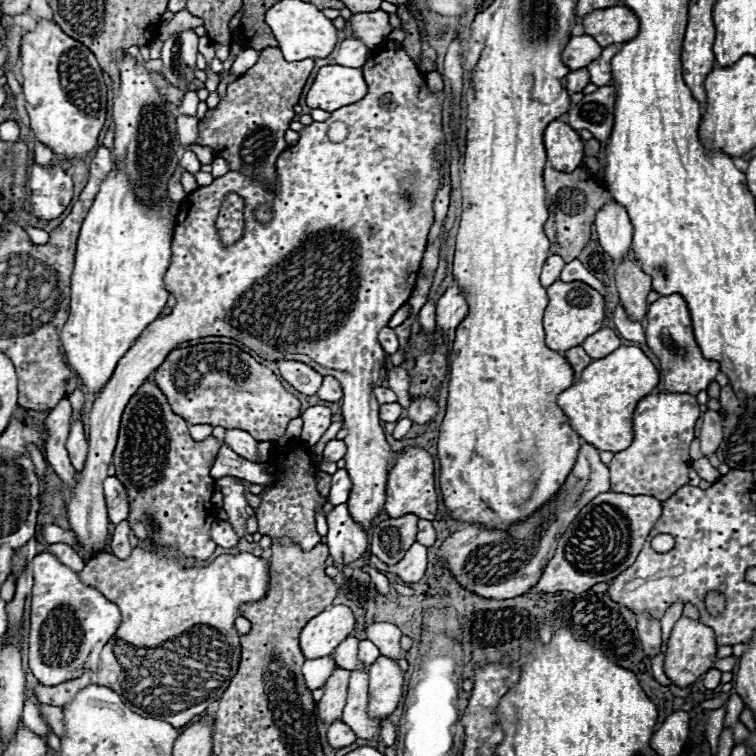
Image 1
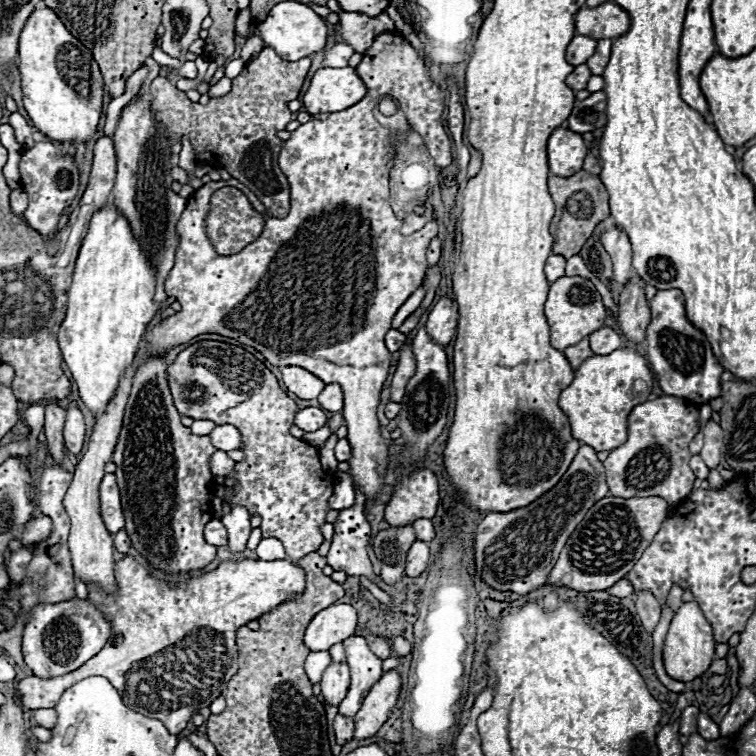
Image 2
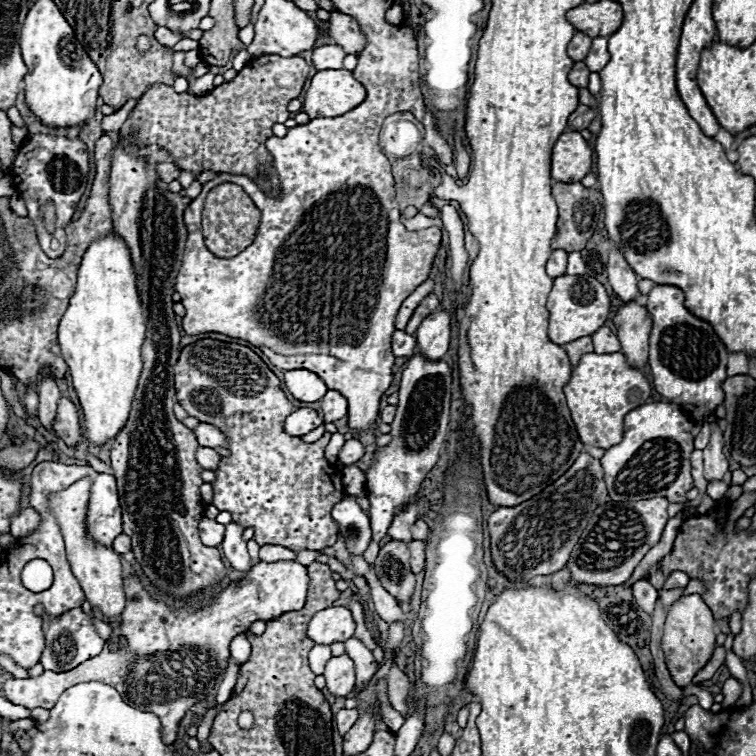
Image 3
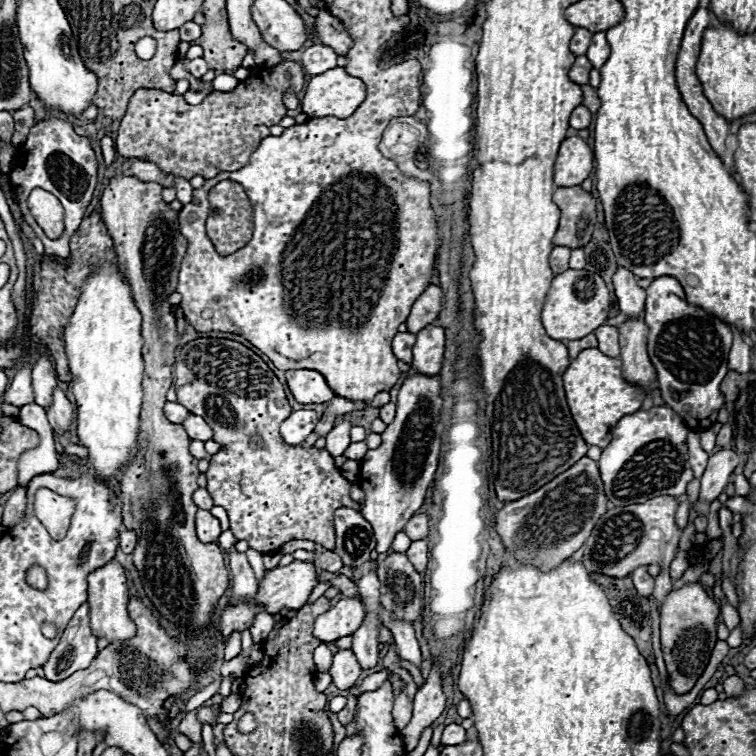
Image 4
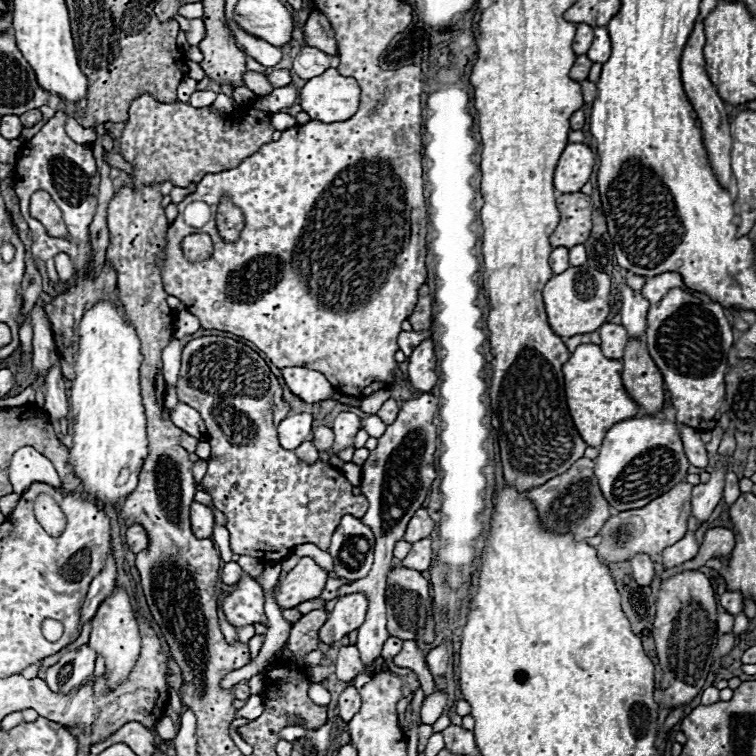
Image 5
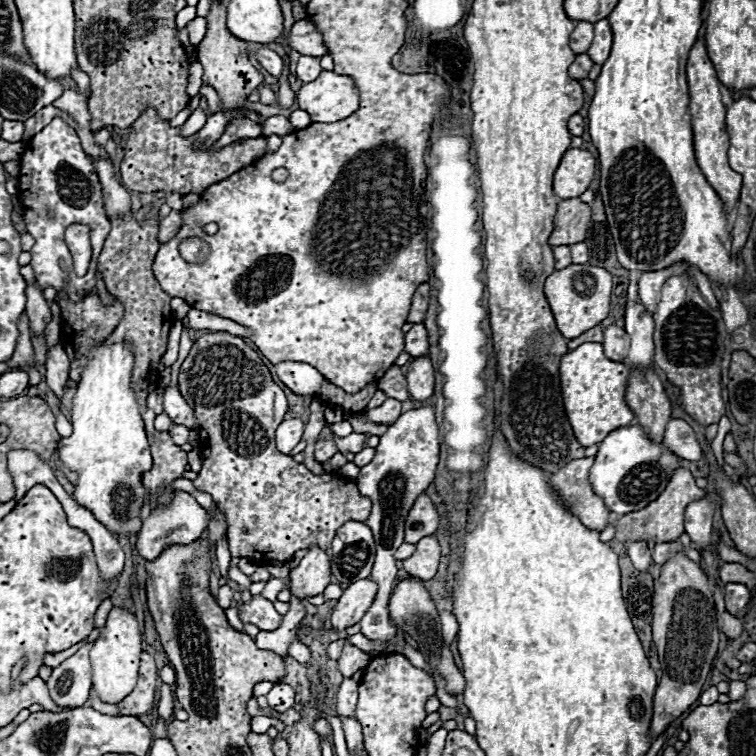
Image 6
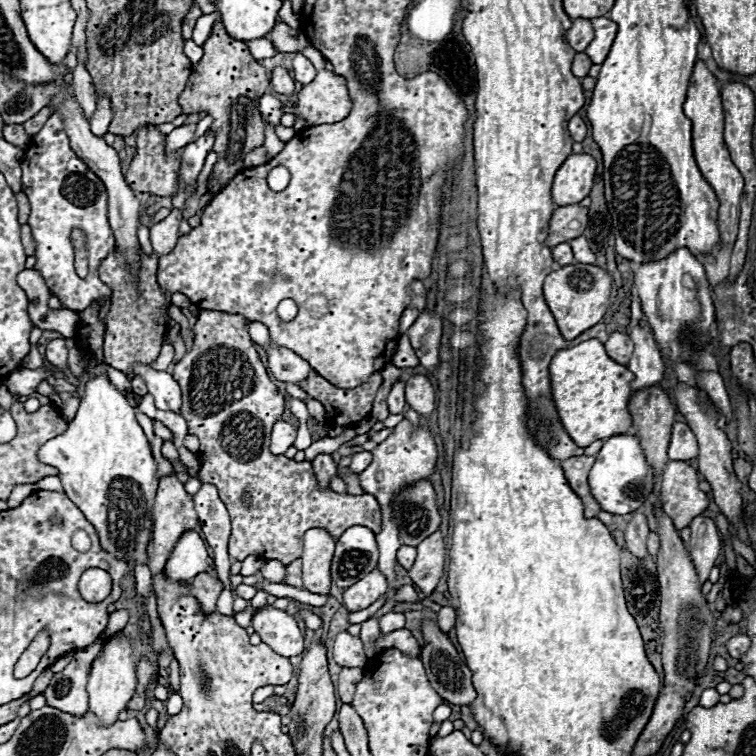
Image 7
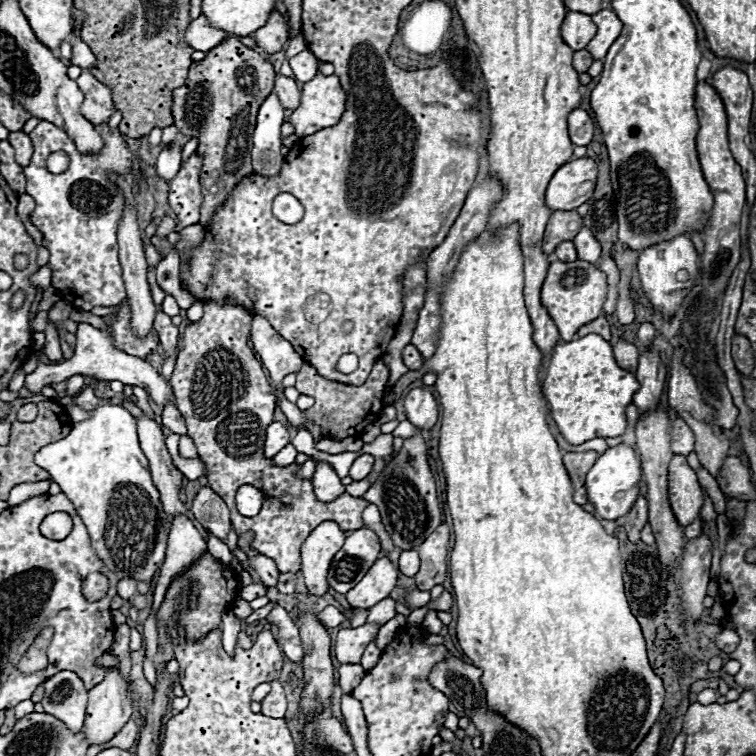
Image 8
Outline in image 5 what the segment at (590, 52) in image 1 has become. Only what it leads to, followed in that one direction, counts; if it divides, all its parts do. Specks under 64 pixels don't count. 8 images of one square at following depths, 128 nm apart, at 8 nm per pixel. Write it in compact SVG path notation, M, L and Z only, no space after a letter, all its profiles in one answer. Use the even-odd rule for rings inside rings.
M578 24L578 30L576 30L576 38L574 38L574 52L576 56L582 56L588 52L590 44L594 40L594 34L592 34L592 26L588 24Z

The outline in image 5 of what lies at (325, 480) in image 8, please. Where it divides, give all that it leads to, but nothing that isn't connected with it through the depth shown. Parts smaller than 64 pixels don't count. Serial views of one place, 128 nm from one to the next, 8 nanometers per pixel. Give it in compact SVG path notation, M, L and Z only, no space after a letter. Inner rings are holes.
M318 426L314 432L314 446L320 452L328 452L332 454L332 444L334 444L334 432L328 426Z

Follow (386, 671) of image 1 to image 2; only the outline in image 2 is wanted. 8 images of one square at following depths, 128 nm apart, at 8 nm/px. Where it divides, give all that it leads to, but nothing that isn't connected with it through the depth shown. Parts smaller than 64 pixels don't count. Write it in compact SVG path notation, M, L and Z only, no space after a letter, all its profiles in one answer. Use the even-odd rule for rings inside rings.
M388 670L382 678L370 688L362 708L354 716L356 728L352 740L366 740L372 738L382 724L388 720L400 692L400 676L396 670Z

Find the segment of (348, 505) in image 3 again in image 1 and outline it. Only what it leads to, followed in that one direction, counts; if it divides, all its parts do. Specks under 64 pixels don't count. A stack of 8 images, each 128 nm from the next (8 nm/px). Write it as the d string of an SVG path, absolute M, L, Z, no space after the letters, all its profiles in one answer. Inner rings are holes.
M344 468L336 470L332 474L332 488L330 488L330 496L328 496L332 506L344 504L348 500L348 496L350 496L350 490L352 490L352 482L348 478L348 472Z

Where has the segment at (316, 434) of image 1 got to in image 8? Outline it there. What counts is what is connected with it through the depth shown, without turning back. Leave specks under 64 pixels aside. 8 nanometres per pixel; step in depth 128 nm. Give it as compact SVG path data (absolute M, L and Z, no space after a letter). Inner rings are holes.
M272 422L266 430L266 442L264 442L264 456L274 458L286 444L290 442L290 432L284 424Z

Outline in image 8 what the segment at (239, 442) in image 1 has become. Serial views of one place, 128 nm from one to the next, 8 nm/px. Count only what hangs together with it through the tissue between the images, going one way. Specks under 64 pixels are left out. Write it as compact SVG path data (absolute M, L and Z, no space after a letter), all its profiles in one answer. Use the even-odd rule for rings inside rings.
M80 324L78 326L78 334L76 334L76 352L70 360L60 362L60 364L40 364L32 374L26 376L26 386L32 394L40 394L40 390L44 386L56 384L56 382L64 382L74 374L82 374L82 376L90 376L96 380L104 380L104 382L122 382L122 384L130 384L130 386L140 386L146 388L150 398L158 404L172 404L174 396L172 396L172 388L168 382L164 382L164 378L142 358L130 356L122 350L118 350L112 344L112 334L108 330L102 328L94 328L90 324Z

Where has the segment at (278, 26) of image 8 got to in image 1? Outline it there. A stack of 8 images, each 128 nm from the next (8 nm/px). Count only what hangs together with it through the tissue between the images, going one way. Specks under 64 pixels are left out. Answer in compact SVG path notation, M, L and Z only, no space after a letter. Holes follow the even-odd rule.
M384 10L376 12L360 12L350 16L350 28L352 34L362 40L370 50L382 44L388 34L392 32L392 26L388 22L388 14Z

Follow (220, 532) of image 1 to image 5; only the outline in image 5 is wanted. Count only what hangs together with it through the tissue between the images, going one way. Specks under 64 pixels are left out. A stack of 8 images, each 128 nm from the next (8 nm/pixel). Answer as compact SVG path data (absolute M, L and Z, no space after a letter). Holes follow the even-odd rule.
M192 502L190 504L190 524L192 524L192 532L196 538L212 536L214 516L212 516L210 508L200 502Z

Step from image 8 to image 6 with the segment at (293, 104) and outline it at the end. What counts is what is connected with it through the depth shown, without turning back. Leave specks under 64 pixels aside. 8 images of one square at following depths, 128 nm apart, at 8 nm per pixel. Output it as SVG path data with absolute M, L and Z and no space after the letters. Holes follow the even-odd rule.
M262 50L262 52L258 54L258 60L260 60L260 64L262 64L274 78L280 78L280 76L282 76L284 64L282 64L282 58L280 58L276 52L272 52L272 50Z

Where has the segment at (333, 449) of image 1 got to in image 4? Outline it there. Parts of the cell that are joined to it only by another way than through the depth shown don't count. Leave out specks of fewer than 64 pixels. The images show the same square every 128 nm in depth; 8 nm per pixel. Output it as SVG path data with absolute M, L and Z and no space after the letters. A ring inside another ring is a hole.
M352 442L348 446L348 450L344 452L344 456L350 460L362 460L362 456L366 456L366 452L368 452L368 446L364 442Z

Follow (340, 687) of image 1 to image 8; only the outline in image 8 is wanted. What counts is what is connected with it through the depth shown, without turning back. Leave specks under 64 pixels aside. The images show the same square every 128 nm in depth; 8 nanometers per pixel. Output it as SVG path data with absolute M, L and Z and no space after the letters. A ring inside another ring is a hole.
M362 624L358 628L344 628L336 636L334 654L342 664L358 664L366 646L374 640L382 624Z

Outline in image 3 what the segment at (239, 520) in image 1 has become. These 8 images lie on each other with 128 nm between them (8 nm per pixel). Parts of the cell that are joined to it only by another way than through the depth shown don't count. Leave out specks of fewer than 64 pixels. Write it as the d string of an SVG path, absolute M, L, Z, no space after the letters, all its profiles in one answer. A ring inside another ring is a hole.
M236 522L226 526L222 550L224 550L224 556L228 558L228 562L232 564L232 568L238 570L240 574L246 574L252 568L250 556L246 550L246 542L242 540L242 526L238 526Z

